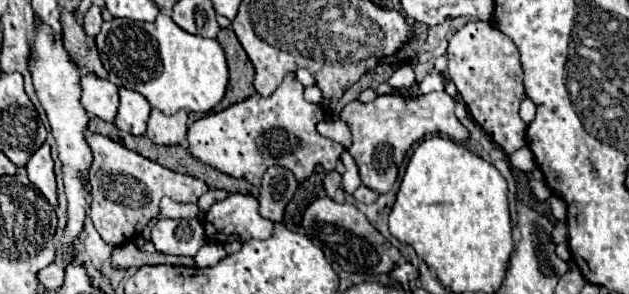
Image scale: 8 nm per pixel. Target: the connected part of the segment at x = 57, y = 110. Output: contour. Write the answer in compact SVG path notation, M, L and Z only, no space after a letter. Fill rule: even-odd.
M36 22L34 30L34 44L36 44L36 58L30 58L30 72L34 78L34 88L38 92L38 98L48 114L52 134L58 144L58 154L64 164L64 186L66 186L66 196L68 196L68 224L62 242L66 246L72 244L72 240L78 236L78 232L84 226L86 220L86 208L90 208L88 198L86 198L86 188L82 186L78 174L86 176L90 168L90 148L84 140L84 128L90 120L88 112L80 104L80 72L70 64L70 58L66 56L66 50L62 48L62 38L56 38L46 24Z

